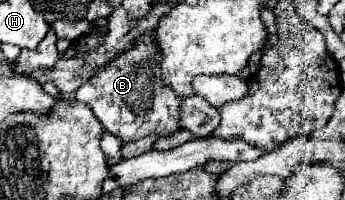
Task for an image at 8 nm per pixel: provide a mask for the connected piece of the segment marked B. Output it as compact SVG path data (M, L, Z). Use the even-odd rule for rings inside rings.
M146 30L146 34L140 34L106 66L92 70L88 82L76 90L76 100L86 102L94 110L94 116L102 122L102 126L122 142L132 142L148 134L166 136L180 130L180 98L174 90L170 90L170 86L164 84L162 50L158 48L154 30Z

